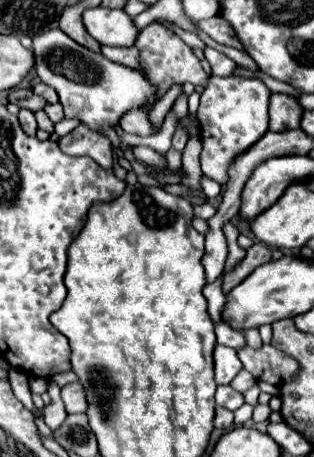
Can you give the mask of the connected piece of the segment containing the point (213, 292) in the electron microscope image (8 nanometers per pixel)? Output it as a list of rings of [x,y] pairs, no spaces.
[[[218,279],[218,281],[214,281],[214,283],[210,283],[210,285],[204,287],[204,297],[208,299],[208,313],[210,313],[210,317],[212,317],[214,323],[222,321],[222,309],[224,309],[224,303],[226,303],[224,293],[220,289],[220,285],[222,285],[220,281],[222,279]]]

